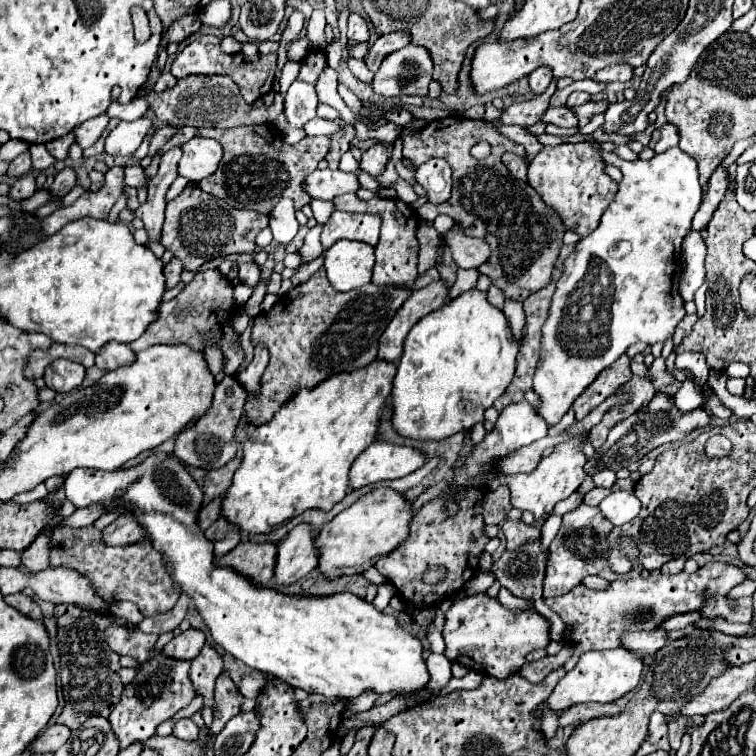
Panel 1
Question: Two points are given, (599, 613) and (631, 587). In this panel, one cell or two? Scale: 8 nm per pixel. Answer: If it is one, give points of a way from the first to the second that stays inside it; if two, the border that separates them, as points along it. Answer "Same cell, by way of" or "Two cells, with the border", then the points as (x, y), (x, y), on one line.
Same cell, by way of (612, 597)

